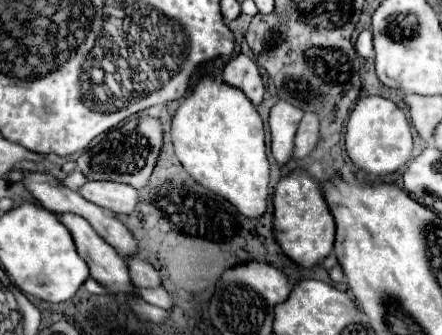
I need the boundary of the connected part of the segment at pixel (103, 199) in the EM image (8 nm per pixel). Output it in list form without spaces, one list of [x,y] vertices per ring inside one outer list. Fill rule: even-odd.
[[[87,181],[79,189],[79,195],[117,215],[131,213],[139,199],[137,189],[125,183],[115,183],[115,181]]]

